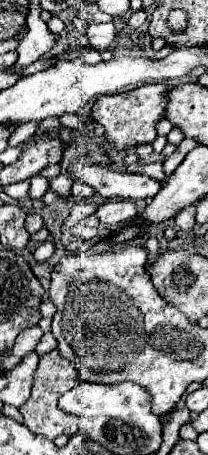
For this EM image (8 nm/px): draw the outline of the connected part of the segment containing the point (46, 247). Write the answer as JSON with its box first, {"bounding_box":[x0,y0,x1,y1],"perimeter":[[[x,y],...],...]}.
{"bounding_box":[33,241,55,263],"perimeter":[[[45,241],[45,243],[41,243],[41,245],[35,249],[33,257],[35,257],[35,261],[37,261],[37,263],[45,263],[45,261],[53,255],[53,251],[55,251],[55,243]]]}

